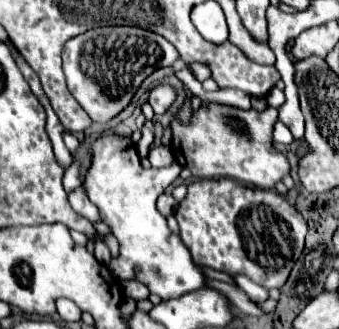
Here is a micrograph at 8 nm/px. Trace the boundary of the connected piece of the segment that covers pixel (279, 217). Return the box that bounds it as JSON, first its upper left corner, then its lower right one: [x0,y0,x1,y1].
[174,179,304,287]

